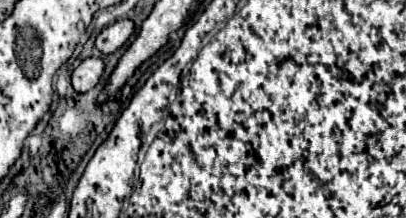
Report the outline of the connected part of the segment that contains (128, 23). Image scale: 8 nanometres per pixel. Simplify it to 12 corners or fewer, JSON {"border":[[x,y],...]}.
{"border":[[132,19],[108,25],[96,39],[102,55],[120,49],[134,33]]}

